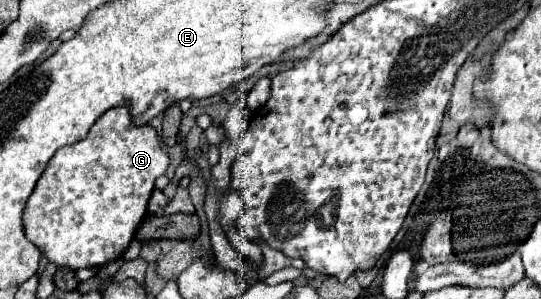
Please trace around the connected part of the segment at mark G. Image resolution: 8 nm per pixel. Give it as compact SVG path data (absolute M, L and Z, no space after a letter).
M112 107L88 131L88 135L72 145L62 147L46 165L24 209L24 235L38 247L42 257L70 271L86 267L102 267L122 257L134 233L148 211L154 181L166 175L170 165L168 153L160 149L158 133L152 125L134 125L130 107Z

